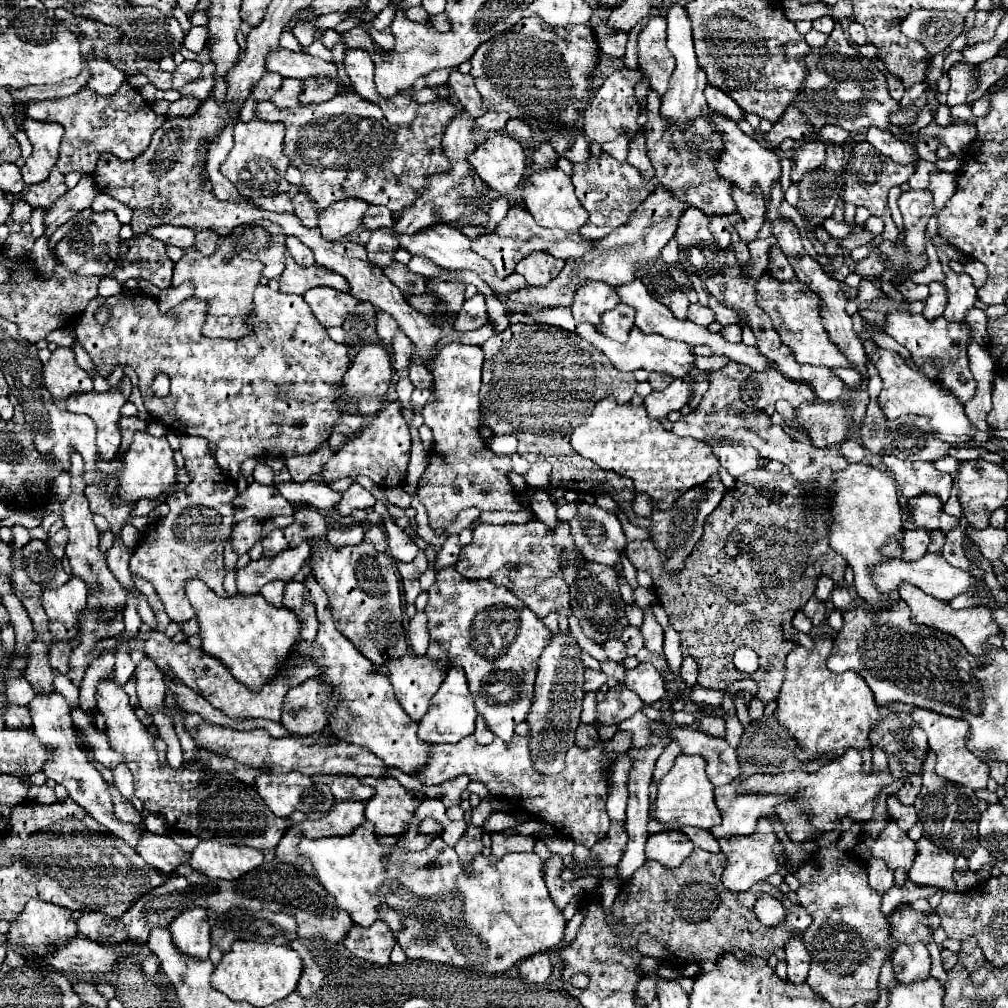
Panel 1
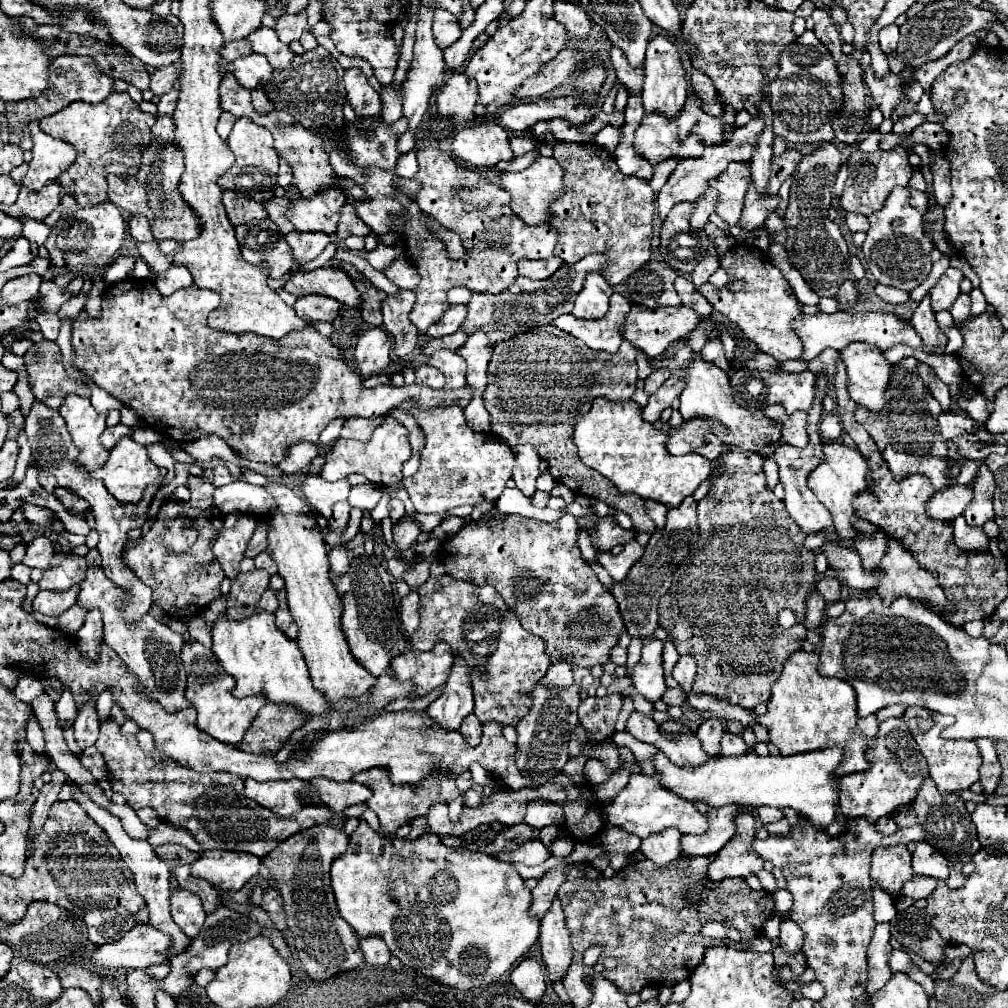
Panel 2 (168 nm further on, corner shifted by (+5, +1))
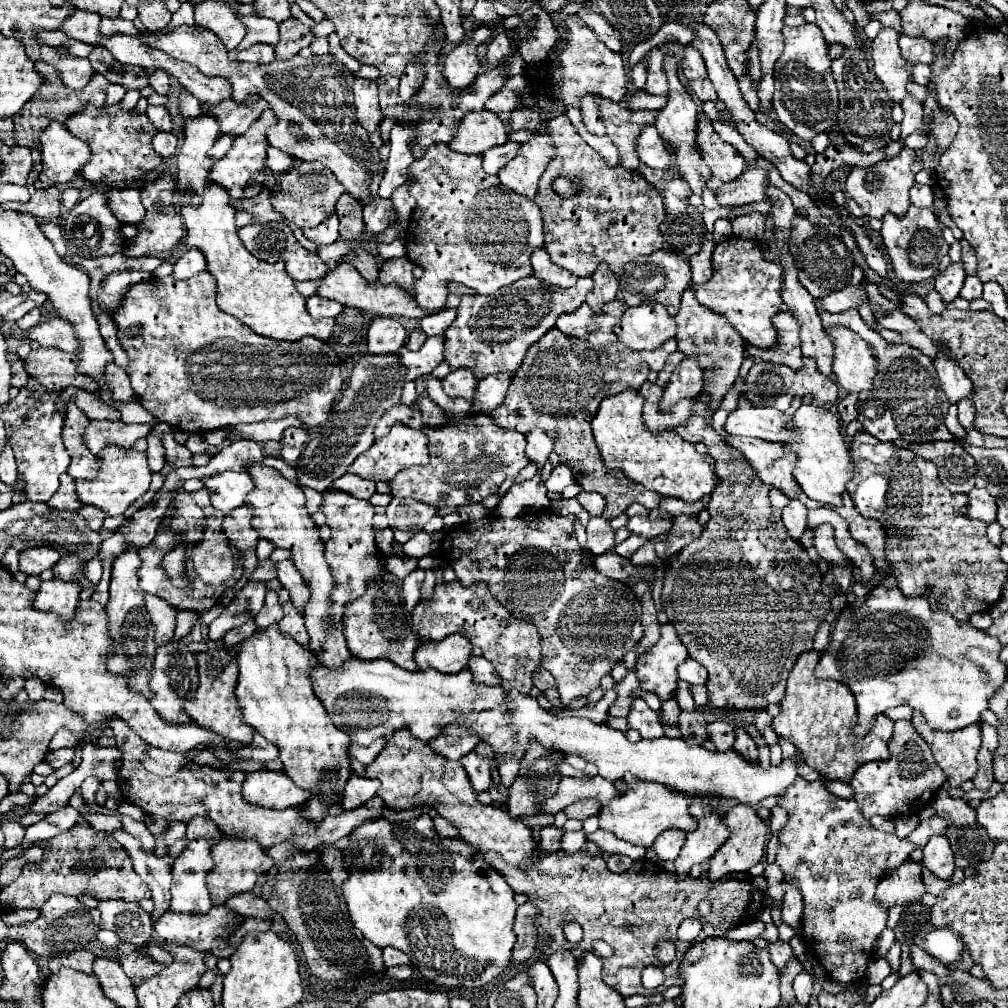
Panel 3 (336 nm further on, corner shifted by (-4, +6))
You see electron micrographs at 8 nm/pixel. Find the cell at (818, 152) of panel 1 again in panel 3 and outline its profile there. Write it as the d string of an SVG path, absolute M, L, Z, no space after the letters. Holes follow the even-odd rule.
M750 167L734 183L726 183L718 193L720 205L746 205L754 201L766 201L766 189L770 187L768 171L764 167Z

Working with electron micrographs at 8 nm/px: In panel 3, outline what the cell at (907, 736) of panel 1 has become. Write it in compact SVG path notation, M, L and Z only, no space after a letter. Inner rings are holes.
M896 721L894 733L888 743L890 759L886 761L872 761L862 765L850 785L854 789L854 801L866 819L874 815L882 817L898 817L904 813L914 813L912 809L926 807L938 787L946 783L946 775L936 765L928 743L920 737L920 733L912 727L910 721Z

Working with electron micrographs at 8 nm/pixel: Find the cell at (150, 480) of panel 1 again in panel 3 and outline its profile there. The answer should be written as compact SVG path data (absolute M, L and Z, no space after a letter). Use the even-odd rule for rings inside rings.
M104 447L98 457L102 459L102 467L96 475L96 479L92 481L82 481L76 483L76 491L78 497L82 499L82 503L88 505L96 505L102 511L106 511L106 515L124 515L124 511L138 501L150 487L152 481L152 471L148 467L148 457L144 451L134 451L134 449L124 449L124 447Z

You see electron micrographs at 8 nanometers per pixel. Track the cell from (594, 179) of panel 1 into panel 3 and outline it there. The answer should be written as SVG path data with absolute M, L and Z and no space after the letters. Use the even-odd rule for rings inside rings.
M562 143L556 147L556 157L544 171L536 195L536 205L544 219L544 247L550 257L554 257L554 263L578 277L592 275L598 263L608 263L614 275L620 277L624 275L626 263L662 249L662 201L660 191L638 171L628 171L622 165L608 167L604 157L588 143L576 143L572 147ZM560 175L578 179L580 191L572 197L560 197L552 187L554 179Z

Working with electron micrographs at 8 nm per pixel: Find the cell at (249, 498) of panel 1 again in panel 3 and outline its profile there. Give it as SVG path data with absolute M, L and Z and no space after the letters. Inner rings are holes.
M224 471L220 475L204 479L204 485L210 493L212 505L222 513L228 513L234 507L244 505L248 493L254 489L254 481L248 473L234 471Z

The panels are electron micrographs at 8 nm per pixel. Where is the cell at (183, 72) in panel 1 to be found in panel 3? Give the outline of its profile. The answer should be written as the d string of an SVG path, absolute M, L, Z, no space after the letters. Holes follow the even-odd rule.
M158 69L158 71L150 77L150 85L154 87L154 91L156 91L156 93L166 95L166 93L170 93L170 89L172 89L172 77L170 77L170 73L168 73L168 71Z

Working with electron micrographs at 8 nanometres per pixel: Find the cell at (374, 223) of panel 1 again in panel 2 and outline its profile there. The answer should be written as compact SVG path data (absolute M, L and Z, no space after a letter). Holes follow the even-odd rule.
M345 204L345 208L341 208L341 216L339 216L339 222L337 222L335 236L339 240L345 240L351 234L367 236L367 234L371 234L371 228L367 224L363 224L363 220L357 216L353 204Z

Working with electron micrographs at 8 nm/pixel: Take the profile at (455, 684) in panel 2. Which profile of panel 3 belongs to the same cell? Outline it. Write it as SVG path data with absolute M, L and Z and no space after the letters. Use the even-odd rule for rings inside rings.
M472 655L470 661L468 661L468 671L472 673L474 683L490 685L490 687L500 685L500 675L496 673L494 665L488 659L484 659L484 657L474 657Z

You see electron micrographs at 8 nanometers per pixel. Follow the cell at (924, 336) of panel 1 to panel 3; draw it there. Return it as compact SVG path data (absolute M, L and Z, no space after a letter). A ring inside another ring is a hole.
M780 311L774 315L774 327L778 327L778 347L772 349L756 349L746 347L750 355L756 355L764 361L772 361L778 365L788 365L792 369L802 367L802 351L800 351L800 321L790 311Z

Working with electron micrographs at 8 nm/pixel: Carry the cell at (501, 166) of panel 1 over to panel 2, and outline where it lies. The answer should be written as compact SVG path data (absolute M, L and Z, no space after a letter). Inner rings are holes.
M493 122L475 124L459 130L453 138L451 152L459 160L473 164L477 168L481 166L491 168L501 160L513 158L507 132Z

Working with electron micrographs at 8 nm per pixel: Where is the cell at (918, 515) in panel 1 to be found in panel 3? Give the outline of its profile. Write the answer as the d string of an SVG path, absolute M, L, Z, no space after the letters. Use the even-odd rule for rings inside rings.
M972 489L968 493L968 505L964 509L964 515L968 519L980 519L984 523L992 523L996 515L996 503L994 497L986 489Z

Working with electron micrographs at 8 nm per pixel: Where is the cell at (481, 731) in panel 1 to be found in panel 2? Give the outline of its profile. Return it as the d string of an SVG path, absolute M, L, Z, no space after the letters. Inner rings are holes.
M469 714L469 716L463 720L459 732L461 732L461 736L465 736L465 740L467 740L469 746L477 746L479 740L481 740L481 722L477 720L475 714Z

